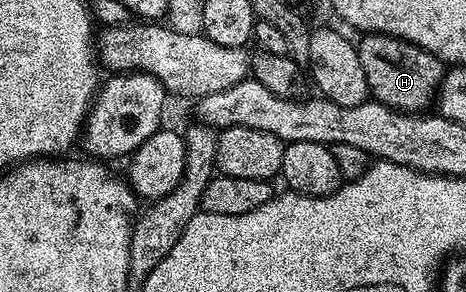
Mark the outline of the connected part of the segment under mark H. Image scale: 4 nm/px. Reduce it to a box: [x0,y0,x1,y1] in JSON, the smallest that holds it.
[356,33,446,113]

